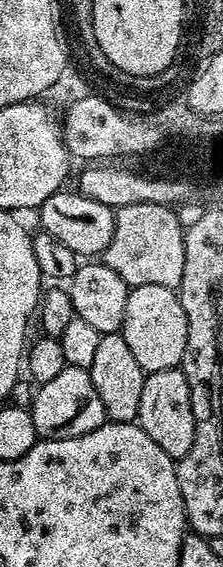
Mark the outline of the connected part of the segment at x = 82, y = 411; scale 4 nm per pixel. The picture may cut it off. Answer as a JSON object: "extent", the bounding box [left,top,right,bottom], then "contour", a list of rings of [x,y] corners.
{"extent":[29,365,107,439],"contour":[[[66,365],[63,373],[59,373],[51,381],[40,384],[36,390],[29,412],[41,439],[83,437],[83,433],[91,433],[107,421],[103,401],[99,401],[99,393],[96,392],[86,368]]]}

